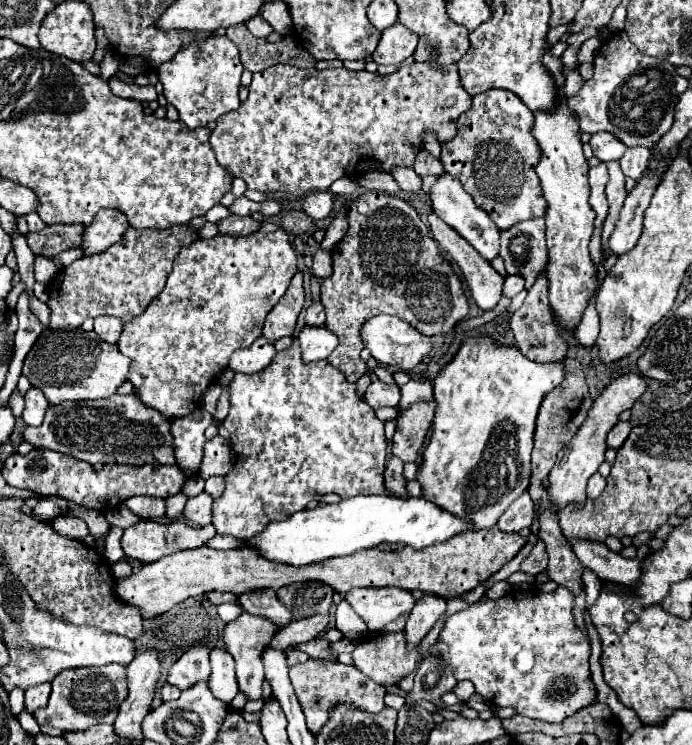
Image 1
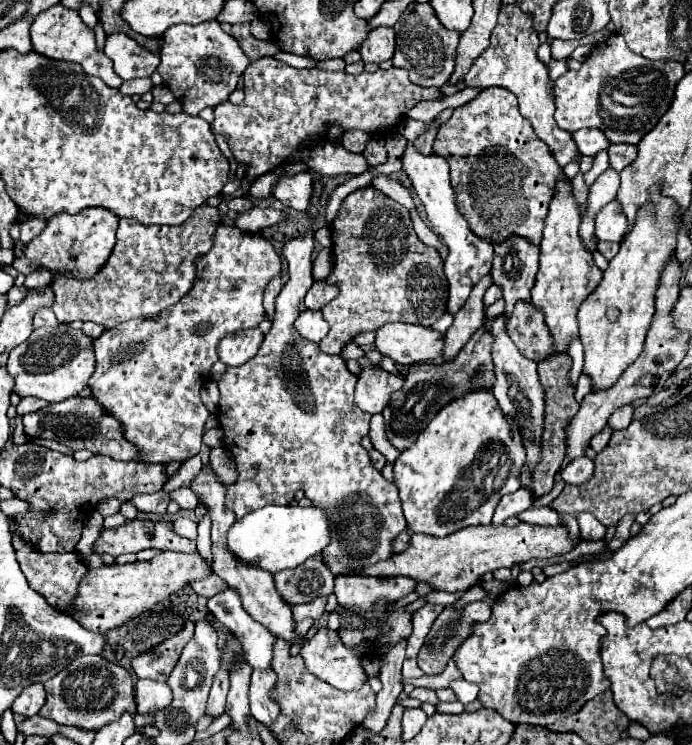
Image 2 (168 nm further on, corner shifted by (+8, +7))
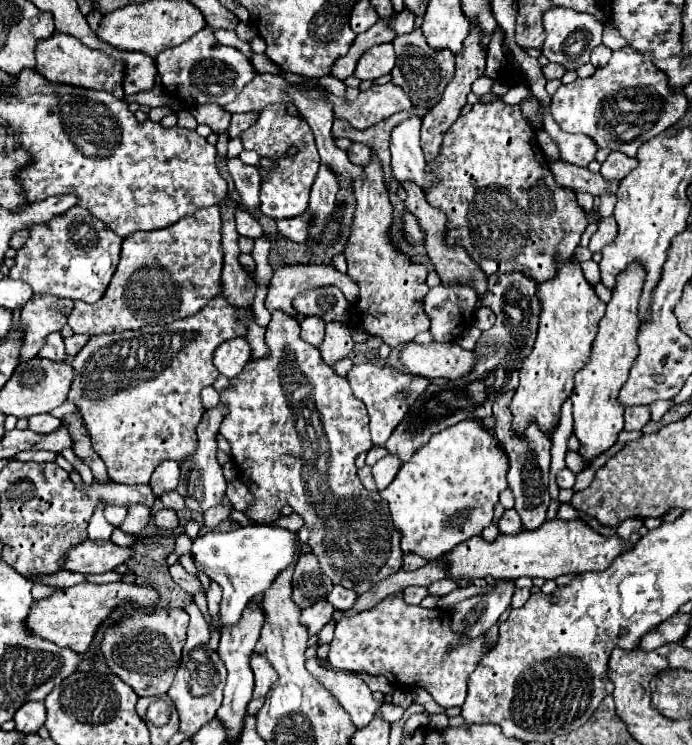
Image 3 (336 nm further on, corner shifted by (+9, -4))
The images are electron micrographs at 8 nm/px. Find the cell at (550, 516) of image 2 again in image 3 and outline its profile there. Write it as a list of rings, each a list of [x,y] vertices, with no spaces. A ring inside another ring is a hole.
[[[505,510],[503,518],[499,520],[499,532],[503,534],[519,534],[523,530],[523,524],[521,524],[521,518],[515,510]]]

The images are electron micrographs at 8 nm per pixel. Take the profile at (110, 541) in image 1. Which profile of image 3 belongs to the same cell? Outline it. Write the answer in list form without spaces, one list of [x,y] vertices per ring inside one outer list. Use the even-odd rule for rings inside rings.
[[[115,528],[115,530],[113,530],[111,540],[113,540],[115,544],[119,544],[119,546],[135,546],[137,542],[143,542],[139,536],[135,536],[135,534],[131,534],[131,532],[123,532],[121,528]]]

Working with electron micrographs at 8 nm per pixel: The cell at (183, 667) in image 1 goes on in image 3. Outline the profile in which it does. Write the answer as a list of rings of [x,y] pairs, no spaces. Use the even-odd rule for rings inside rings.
[[[153,610],[125,616],[121,624],[109,628],[101,642],[101,650],[107,658],[109,668],[121,680],[125,680],[137,696],[161,696],[169,690],[173,676],[179,668],[181,650],[185,644],[189,616],[183,610]]]

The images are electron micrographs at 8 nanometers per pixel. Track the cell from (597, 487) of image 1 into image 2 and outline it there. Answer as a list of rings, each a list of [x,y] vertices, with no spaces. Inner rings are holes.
[[[578,457],[574,461],[570,461],[562,471],[560,477],[568,483],[568,485],[580,485],[584,481],[588,481],[592,477],[592,469],[594,463],[588,457]]]

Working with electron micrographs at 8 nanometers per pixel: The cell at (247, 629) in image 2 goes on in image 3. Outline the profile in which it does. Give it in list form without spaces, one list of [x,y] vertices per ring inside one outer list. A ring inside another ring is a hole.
[[[269,524],[239,526],[227,532],[209,530],[203,536],[195,538],[191,548],[195,566],[203,570],[223,590],[219,610],[221,626],[235,626],[241,620],[247,602],[255,594],[267,592],[267,588],[271,588],[271,584],[275,582],[275,576],[279,576],[285,568],[289,568],[301,554],[303,544],[295,532]]]

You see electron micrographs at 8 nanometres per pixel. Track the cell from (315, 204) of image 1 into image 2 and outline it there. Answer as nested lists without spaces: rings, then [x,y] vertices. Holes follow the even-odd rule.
[[[302,171],[296,175],[284,175],[278,179],[276,187],[272,187],[272,197],[278,199],[282,205],[306,211],[308,201],[312,195],[312,175],[310,171]]]

